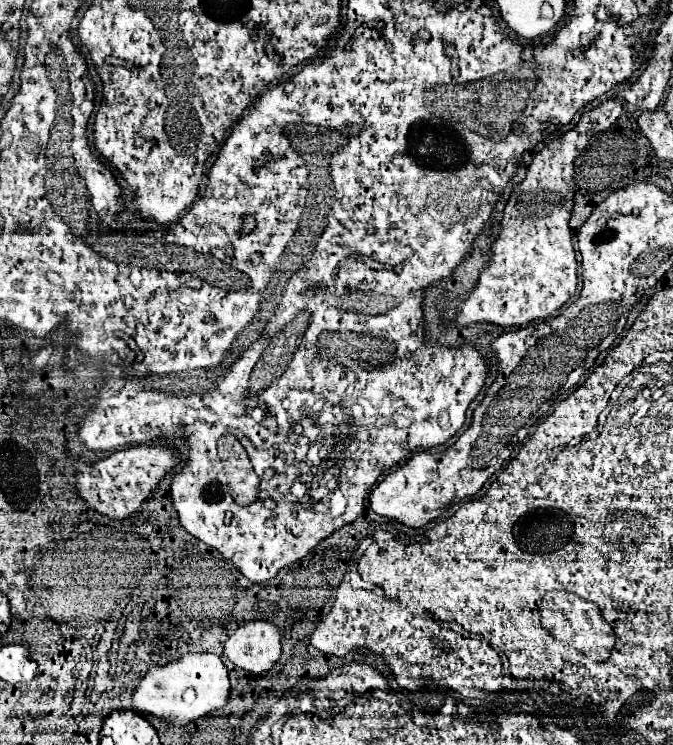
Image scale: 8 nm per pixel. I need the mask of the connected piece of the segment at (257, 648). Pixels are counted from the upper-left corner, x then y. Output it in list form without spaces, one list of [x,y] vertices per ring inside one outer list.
[[[251,620],[227,638],[223,652],[247,674],[265,674],[281,656],[281,630],[267,620]]]

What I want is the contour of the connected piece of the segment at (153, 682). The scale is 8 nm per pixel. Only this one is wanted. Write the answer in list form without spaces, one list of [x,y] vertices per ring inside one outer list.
[[[187,654],[167,666],[151,666],[147,676],[139,680],[135,688],[133,704],[135,710],[143,716],[151,714],[171,726],[185,726],[189,722],[195,722],[197,718],[221,710],[229,700],[229,692],[229,674],[217,654]]]

